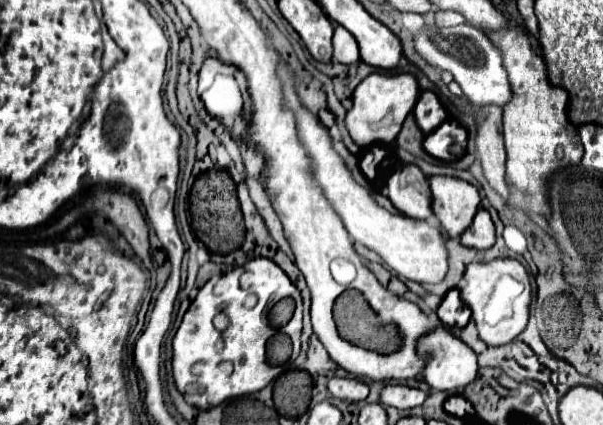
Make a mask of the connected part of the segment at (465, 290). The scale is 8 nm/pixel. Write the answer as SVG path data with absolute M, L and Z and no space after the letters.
M494 259L488 263L470 263L460 283L460 295L472 311L480 339L490 347L514 341L528 323L530 279L522 263L516 259Z

